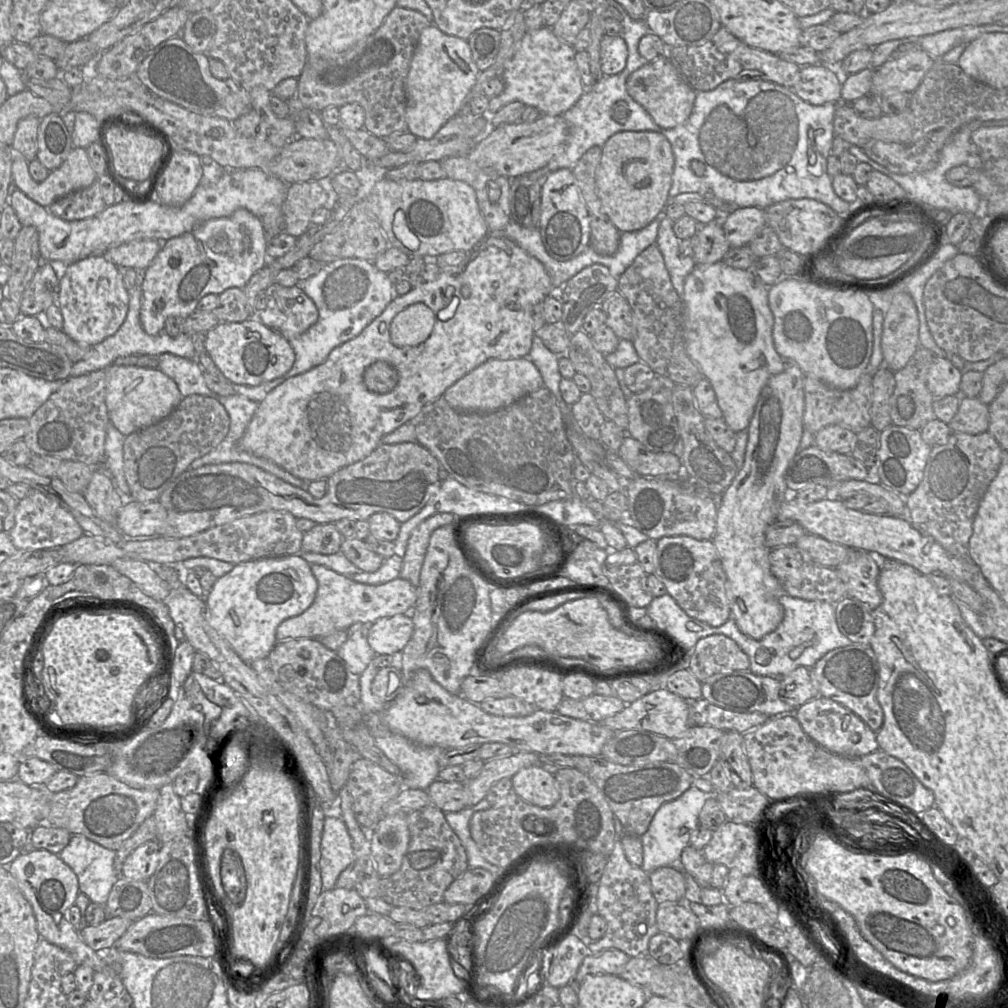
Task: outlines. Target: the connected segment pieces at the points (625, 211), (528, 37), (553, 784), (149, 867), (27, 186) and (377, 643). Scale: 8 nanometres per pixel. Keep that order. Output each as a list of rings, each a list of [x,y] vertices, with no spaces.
[[[623,131],[607,140],[596,170],[596,186],[604,212],[620,232],[646,227],[665,209],[673,170],[671,144],[660,133]]]
[[[550,27],[528,31],[501,76],[505,85],[503,92],[489,100],[489,114],[497,113],[510,102],[520,101],[536,107],[544,115],[562,116],[585,92],[575,60],[576,52],[572,45],[556,37]]]
[[[542,765],[520,769],[511,777],[512,788],[526,802],[541,808],[554,806],[560,792],[554,774],[543,769]]]
[[[150,840],[135,849],[124,861],[121,876],[131,880],[148,881],[160,859],[161,842]]]
[[[73,147],[65,161],[58,168],[50,171],[47,178],[42,182],[36,182],[30,176],[28,169],[29,161],[16,150],[13,149],[13,151],[14,157],[11,167],[13,183],[18,190],[43,207],[48,207],[59,198],[90,186],[98,179],[87,155],[86,148]]]
[[[410,614],[380,618],[368,626],[367,641],[376,655],[402,652],[414,631]]]

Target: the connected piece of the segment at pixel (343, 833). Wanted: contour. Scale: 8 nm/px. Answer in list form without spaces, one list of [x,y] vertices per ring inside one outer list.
[[[327,815],[320,844],[320,873],[323,890],[335,888],[339,875],[355,862],[352,840],[340,816]]]

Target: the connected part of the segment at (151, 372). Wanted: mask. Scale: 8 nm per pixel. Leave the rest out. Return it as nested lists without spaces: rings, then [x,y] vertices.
[[[115,364],[108,366],[105,403],[110,422],[124,436],[164,419],[182,398],[176,382],[159,368]]]

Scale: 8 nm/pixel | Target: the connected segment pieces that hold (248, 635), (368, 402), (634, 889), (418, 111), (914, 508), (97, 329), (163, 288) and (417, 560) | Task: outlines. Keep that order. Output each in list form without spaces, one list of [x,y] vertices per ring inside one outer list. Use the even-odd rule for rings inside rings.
[[[300,553],[276,558],[262,558],[236,564],[226,575],[218,578],[203,598],[207,606],[207,621],[246,663],[267,658],[277,643],[276,630],[280,623],[298,616],[309,608],[317,593],[317,580],[311,565]]]
[[[487,236],[482,242],[467,252],[465,260],[460,265],[450,269],[441,269],[438,276],[433,281],[424,282],[419,286],[411,288],[408,293],[396,296],[386,306],[383,312],[366,326],[359,335],[334,348],[323,363],[304,373],[288,378],[282,384],[271,390],[259,403],[256,413],[248,424],[244,435],[239,440],[239,447],[251,454],[273,461],[278,466],[304,481],[327,480],[338,470],[360,461],[371,454],[381,443],[382,438],[386,434],[391,433],[402,424],[408,422],[411,418],[416,416],[426,404],[443,396],[448,387],[479,365],[490,359],[509,360],[526,357],[532,348],[532,341],[535,335],[532,309],[537,303],[543,302],[544,299],[552,293],[556,293],[556,291],[553,288],[551,277],[539,260],[530,256],[514,241],[507,237]],[[453,297],[459,299],[459,305],[454,316],[447,321],[437,319],[436,315],[438,312],[445,308]],[[415,303],[424,303],[434,312],[435,324],[433,330],[428,339],[418,346],[397,347],[390,339],[391,322],[399,312]],[[381,323],[386,325],[385,331],[382,333],[379,331]]]
[[[615,840],[614,848],[607,857],[606,866],[598,881],[597,913],[605,919],[606,931],[600,939],[588,944],[588,950],[589,953],[601,953],[616,948],[629,957],[649,956],[649,940],[659,932],[656,924],[659,904],[651,891],[649,873],[627,860],[620,840]]]
[[[435,25],[426,27],[420,34],[405,80],[407,131],[417,138],[432,138],[444,124],[460,113],[466,97],[477,81],[479,72],[466,40],[447,35]]]
[[[988,431],[980,434],[968,434],[962,432],[952,432],[948,441],[944,445],[933,446],[925,467],[924,477],[918,487],[908,496],[907,507],[911,512],[911,522],[924,531],[925,534],[933,537],[947,552],[960,557],[967,558],[969,556],[969,540],[973,534],[973,522],[979,505],[993,479],[996,477],[1002,461],[1002,448],[995,438]]]
[[[98,254],[67,266],[60,279],[57,305],[63,316],[62,331],[80,345],[94,346],[113,335],[123,324],[129,295],[117,265]]]
[[[239,208],[226,217],[211,218],[193,230],[161,243],[161,249],[144,271],[140,321],[149,335],[164,331],[169,316],[184,319],[196,310],[200,299],[206,294],[221,294],[228,288],[243,289],[252,275],[268,263],[266,254],[267,236],[260,218],[245,208]]]
[[[437,513],[422,521],[412,531],[402,558],[401,578],[408,580],[418,588],[420,572],[432,532],[437,528],[453,523],[456,517],[451,513]]]

